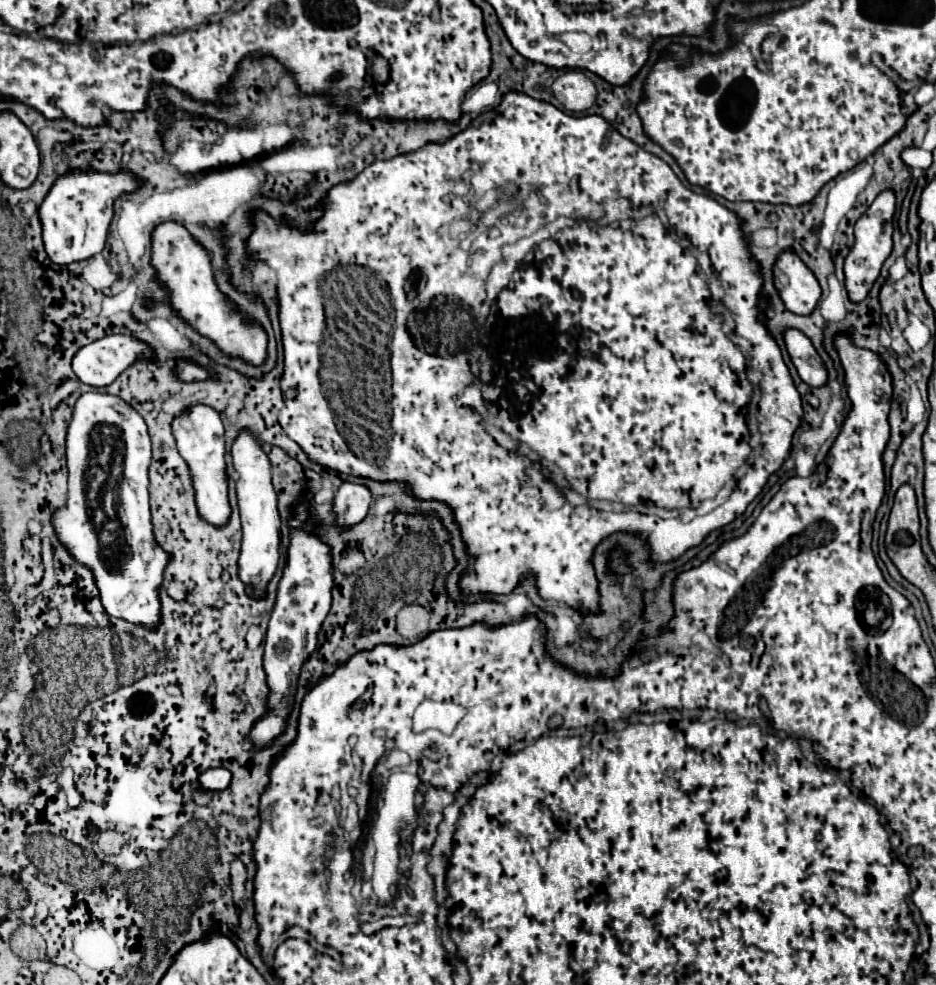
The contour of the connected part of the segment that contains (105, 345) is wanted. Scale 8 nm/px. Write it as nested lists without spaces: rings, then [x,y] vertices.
[[[114,334],[114,336],[106,336],[106,338],[100,338],[84,348],[78,350],[78,354],[74,356],[72,360],[72,368],[76,372],[76,376],[84,382],[84,384],[90,384],[90,386],[96,386],[96,388],[102,388],[102,386],[108,386],[112,384],[126,368],[130,368],[136,360],[142,360],[142,362],[156,362],[156,350],[134,338],[134,336],[126,336],[126,334]]]

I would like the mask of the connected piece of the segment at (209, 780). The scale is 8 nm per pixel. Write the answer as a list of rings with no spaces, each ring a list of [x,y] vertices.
[[[208,768],[198,776],[198,784],[204,792],[220,792],[230,786],[232,774],[226,768]]]

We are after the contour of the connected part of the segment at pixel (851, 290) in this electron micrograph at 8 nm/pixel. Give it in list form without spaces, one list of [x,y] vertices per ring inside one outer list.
[[[886,190],[880,193],[869,206],[866,213],[855,223],[854,248],[844,260],[844,272],[846,272],[846,290],[848,298],[852,302],[862,302],[866,294],[870,292],[872,284],[880,276],[880,268],[888,254],[892,252],[892,216],[894,216],[894,192]]]

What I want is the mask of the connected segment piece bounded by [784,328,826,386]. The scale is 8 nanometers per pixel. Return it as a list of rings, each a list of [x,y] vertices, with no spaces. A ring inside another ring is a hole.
[[[786,328],[784,330],[784,342],[786,350],[798,370],[798,376],[808,384],[808,386],[822,386],[826,382],[826,368],[816,354],[812,342],[796,328]]]

